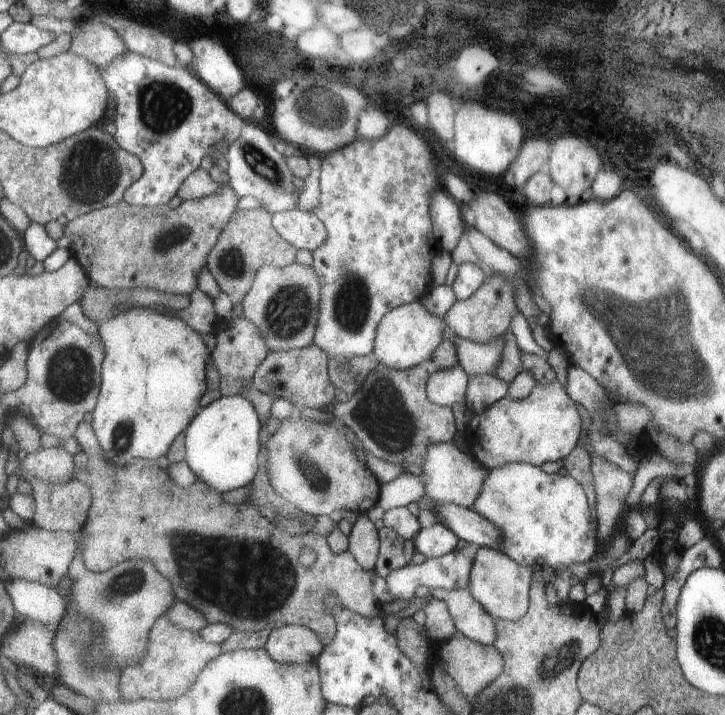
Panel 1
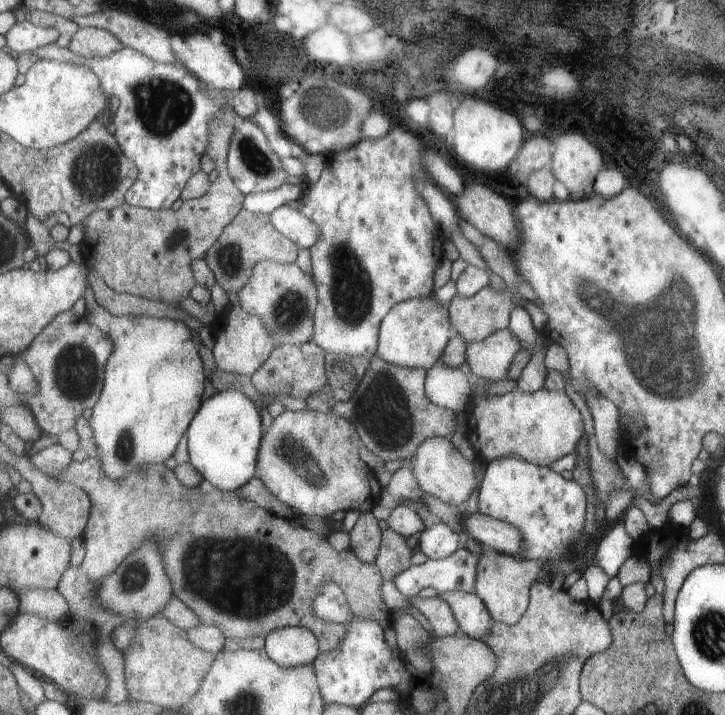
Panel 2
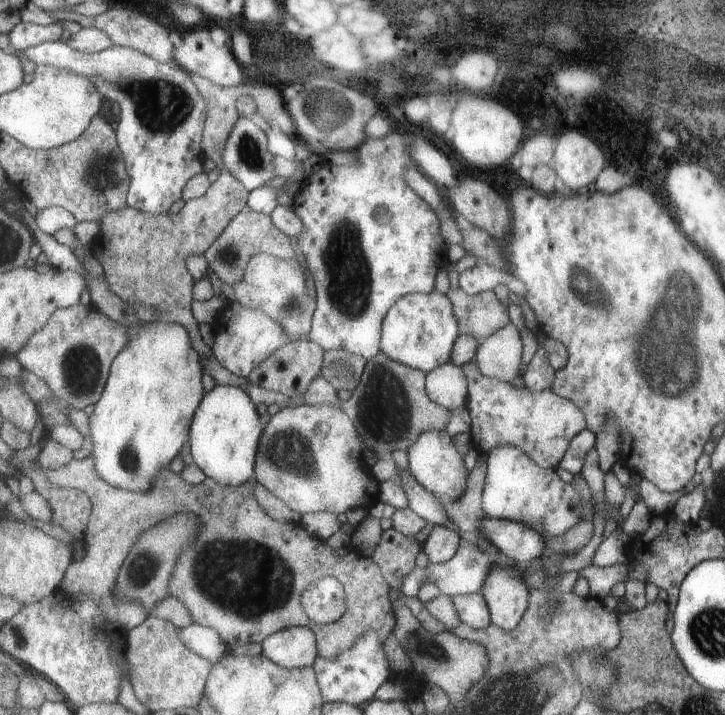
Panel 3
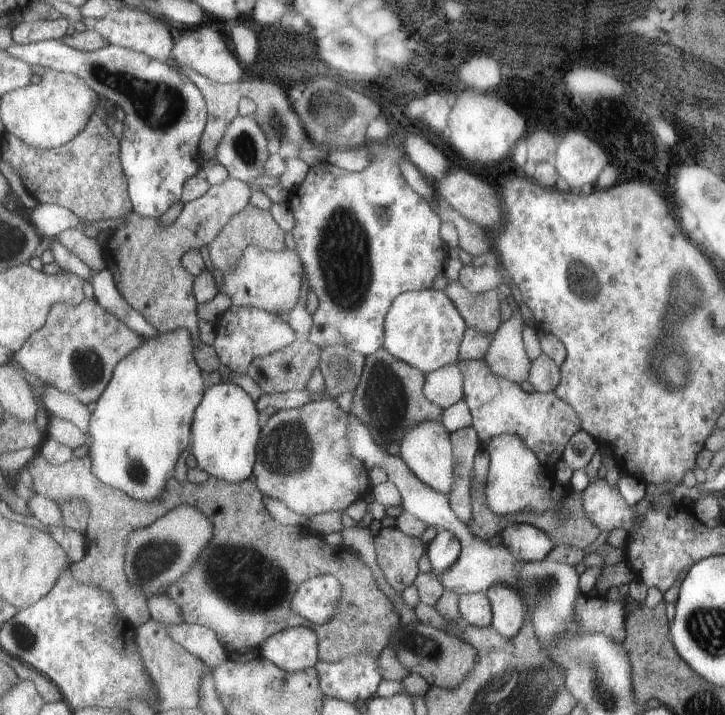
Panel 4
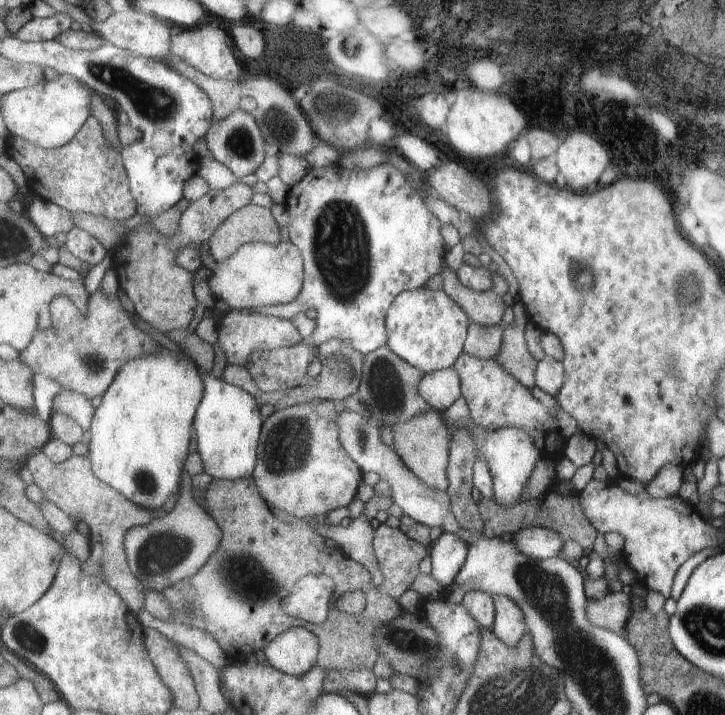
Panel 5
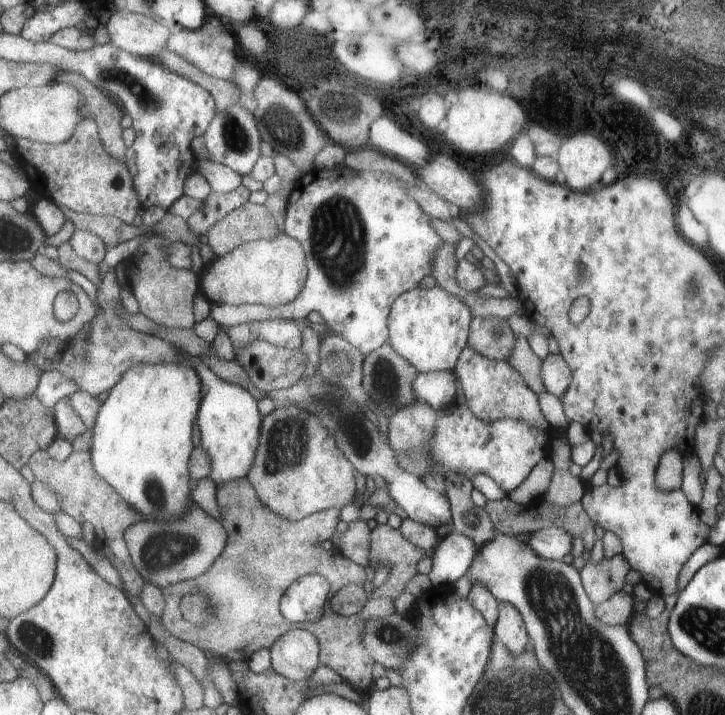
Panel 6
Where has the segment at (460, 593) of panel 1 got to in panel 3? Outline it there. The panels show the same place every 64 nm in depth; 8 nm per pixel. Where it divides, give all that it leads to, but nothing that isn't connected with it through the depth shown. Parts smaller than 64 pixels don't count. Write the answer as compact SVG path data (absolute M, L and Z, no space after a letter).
M469 594L469 596L455 596L455 606L463 624L469 624L475 630L487 630L493 624L491 606L483 594Z

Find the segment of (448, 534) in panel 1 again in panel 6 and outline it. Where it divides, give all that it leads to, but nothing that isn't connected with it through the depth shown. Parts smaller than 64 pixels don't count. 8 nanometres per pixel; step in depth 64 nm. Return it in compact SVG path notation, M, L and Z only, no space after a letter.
M455 530L449 536L441 538L439 546L433 550L435 566L429 576L433 586L455 586L471 570L477 552L477 542Z

